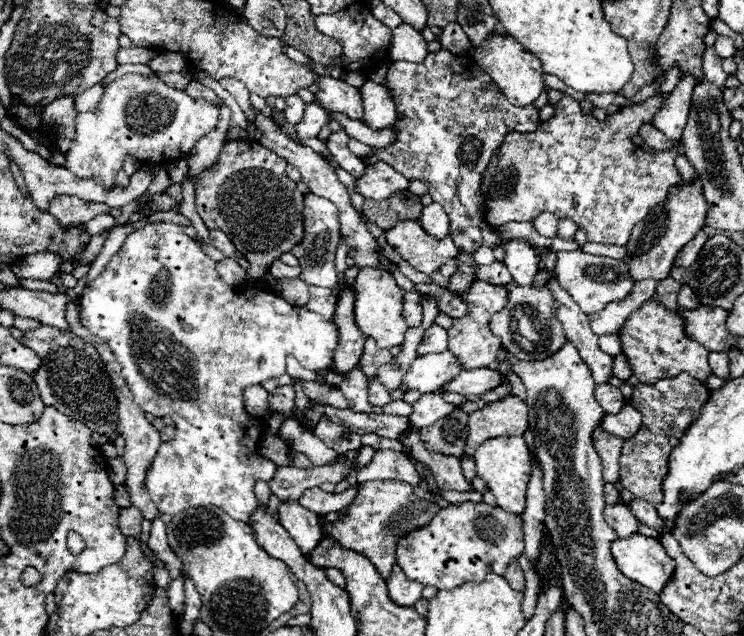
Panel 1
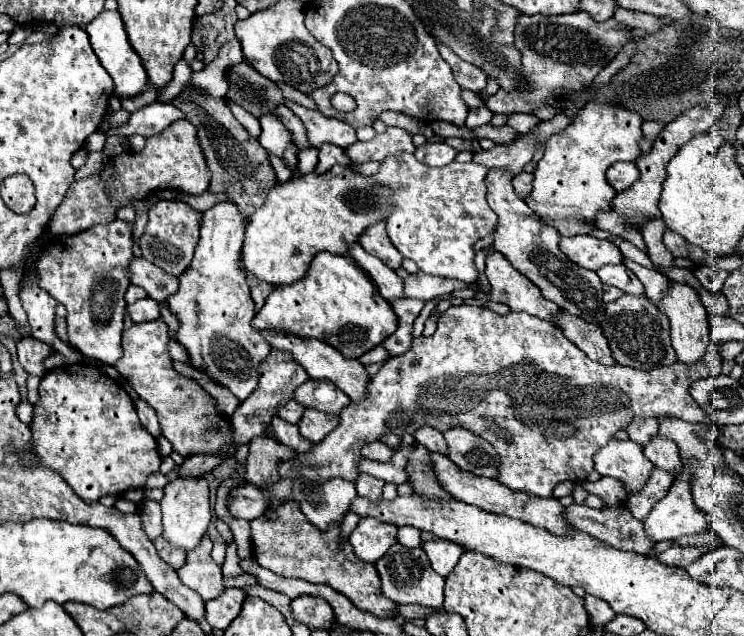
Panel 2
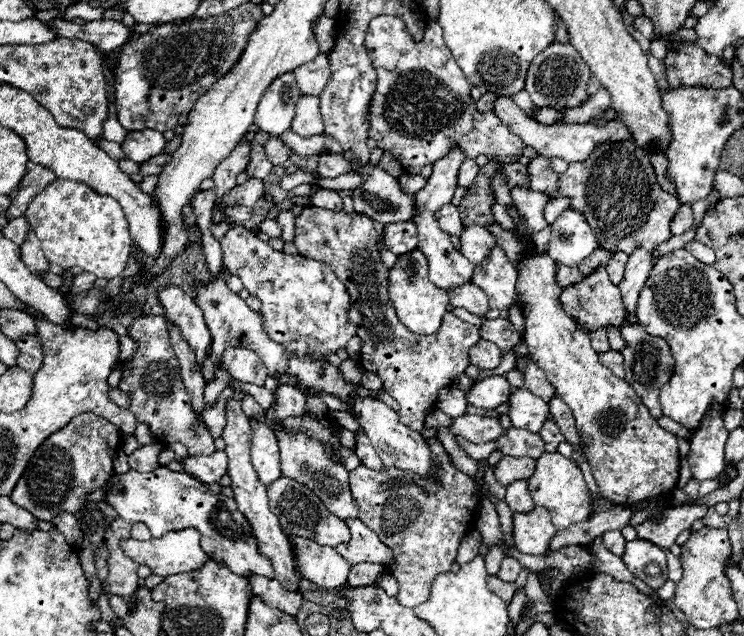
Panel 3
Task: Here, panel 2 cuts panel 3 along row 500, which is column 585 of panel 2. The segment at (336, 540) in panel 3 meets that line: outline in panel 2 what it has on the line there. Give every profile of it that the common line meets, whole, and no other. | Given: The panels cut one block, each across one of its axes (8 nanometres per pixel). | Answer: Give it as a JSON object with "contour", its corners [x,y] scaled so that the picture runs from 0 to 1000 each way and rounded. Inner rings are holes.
{"contour":[[[659,267],[653,274],[653,314],[659,327],[669,336],[669,358],[664,365],[664,390],[680,403],[680,409],[704,431],[715,447],[720,447],[734,472],[747,475],[755,487],[777,497],[788,506],[812,513],[812,475],[809,475],[809,443],[801,428],[774,418],[750,390],[753,371],[742,355],[726,349],[726,343],[707,324],[688,296],[685,267]]]}

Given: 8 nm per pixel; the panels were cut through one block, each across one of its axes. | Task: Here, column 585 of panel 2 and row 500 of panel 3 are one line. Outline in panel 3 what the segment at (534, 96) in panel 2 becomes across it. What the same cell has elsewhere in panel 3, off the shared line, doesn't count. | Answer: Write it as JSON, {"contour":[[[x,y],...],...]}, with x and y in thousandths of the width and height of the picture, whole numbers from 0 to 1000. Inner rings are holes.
{"contour":[[[124,648],[105,651],[99,660],[94,660],[94,667],[89,667],[89,673],[73,679],[73,686],[65,686],[56,695],[56,704],[51,704],[51,711],[43,717],[13,783],[19,792],[35,799],[59,821],[67,821],[83,805],[102,808],[118,789],[116,780],[151,752],[151,723],[159,698],[161,682],[153,667]]]}

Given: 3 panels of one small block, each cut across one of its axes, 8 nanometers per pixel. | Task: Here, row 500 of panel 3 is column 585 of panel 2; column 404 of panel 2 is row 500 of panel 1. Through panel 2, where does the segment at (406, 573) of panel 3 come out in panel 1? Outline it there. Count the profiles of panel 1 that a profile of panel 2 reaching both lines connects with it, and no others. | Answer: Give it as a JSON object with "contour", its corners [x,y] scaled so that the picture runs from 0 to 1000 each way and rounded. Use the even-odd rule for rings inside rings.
{"contour":[[[497,755],[492,761],[481,761],[478,783],[468,796],[468,805],[449,821],[438,821],[433,833],[460,862],[476,865],[500,881],[511,906],[522,912],[532,887],[532,852],[554,833],[578,824],[589,802],[591,796],[581,786],[581,777],[567,767],[556,767],[532,755]]]}

